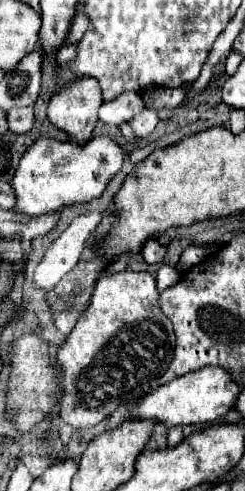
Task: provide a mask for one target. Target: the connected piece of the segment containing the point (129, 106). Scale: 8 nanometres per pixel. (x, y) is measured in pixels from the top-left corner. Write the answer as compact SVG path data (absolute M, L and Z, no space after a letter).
M125 92L125 94L117 96L115 100L105 102L99 108L99 120L103 124L119 126L119 124L135 118L135 114L139 114L139 110L143 110L143 108L145 108L145 102L137 92Z

